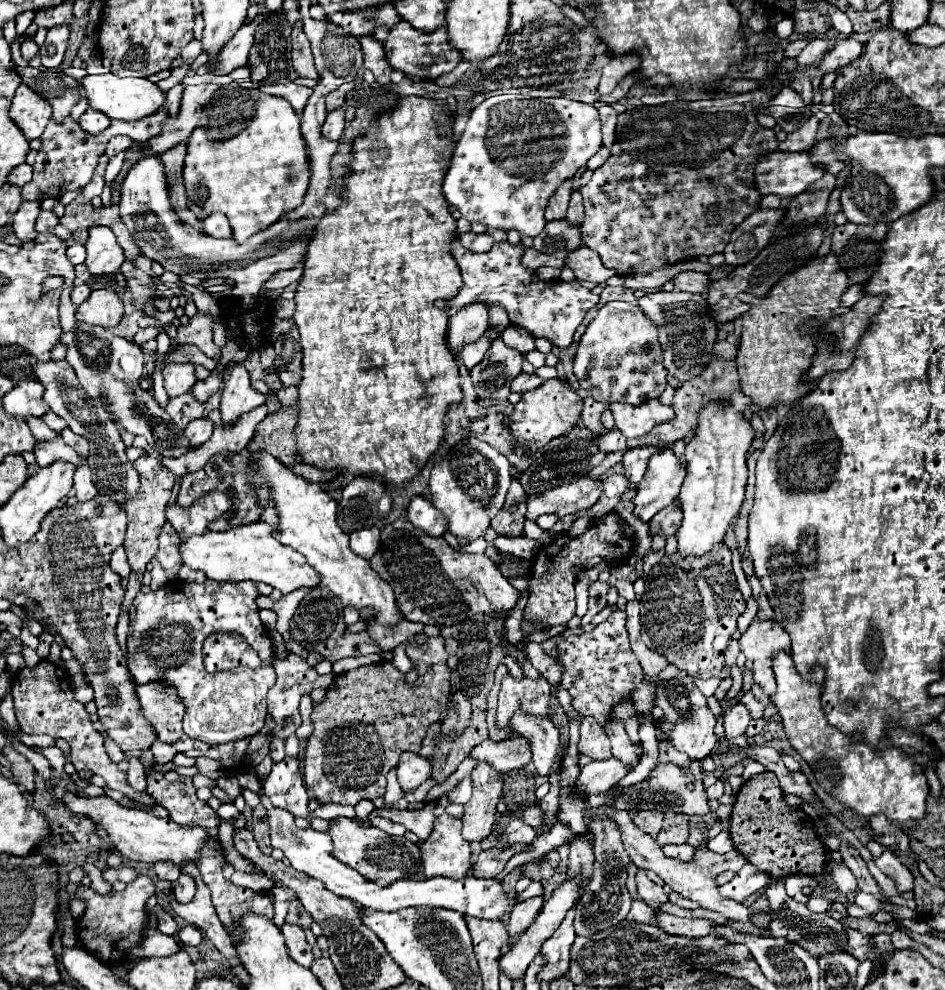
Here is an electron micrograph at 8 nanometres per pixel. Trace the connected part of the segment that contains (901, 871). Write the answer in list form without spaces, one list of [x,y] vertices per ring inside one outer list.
[[[885,849],[883,855],[879,859],[875,859],[875,865],[887,877],[891,877],[897,883],[899,893],[905,893],[905,891],[913,889],[913,875],[911,875],[911,871],[903,865],[903,861],[891,849]]]

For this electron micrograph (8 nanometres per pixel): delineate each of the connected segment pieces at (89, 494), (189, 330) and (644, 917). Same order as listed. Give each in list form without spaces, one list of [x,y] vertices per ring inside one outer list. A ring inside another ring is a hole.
[[[81,465],[79,469],[75,469],[75,477],[73,477],[73,489],[75,489],[75,497],[77,501],[89,501],[97,495],[97,489],[91,481],[91,471],[87,465]]]
[[[197,313],[189,325],[185,327],[179,327],[179,333],[177,333],[177,343],[179,345],[185,345],[185,343],[191,343],[191,345],[197,345],[207,357],[213,357],[213,359],[219,359],[221,355],[221,349],[217,345],[213,345],[213,335],[211,335],[211,317],[209,315],[203,315],[203,313]]]
[[[633,899],[633,903],[631,903],[631,911],[629,911],[629,919],[635,919],[635,921],[641,921],[641,923],[649,923],[649,925],[653,925],[655,921],[651,919],[655,915],[655,909],[651,909],[645,901],[641,901],[641,899]]]

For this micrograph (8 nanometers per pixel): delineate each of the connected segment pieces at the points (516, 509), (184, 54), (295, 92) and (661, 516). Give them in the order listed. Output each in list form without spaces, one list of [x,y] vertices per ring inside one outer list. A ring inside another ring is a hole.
[[[515,475],[511,479],[503,509],[495,515],[495,519],[491,519],[491,527],[497,531],[497,535],[519,537],[523,533],[523,501],[527,501],[527,493],[519,483],[519,475]]]
[[[192,40],[181,52],[181,55],[171,64],[171,70],[177,66],[186,63],[192,64],[194,60],[203,52],[202,43],[198,40]]]
[[[285,83],[285,85],[267,85],[261,89],[263,93],[269,93],[269,95],[275,95],[275,97],[283,97],[285,101],[291,103],[291,107],[295,109],[295,113],[301,117],[303,115],[303,109],[311,97],[311,89],[309,87],[301,87],[301,85],[295,85],[295,83]]]
[[[671,503],[667,509],[659,511],[651,521],[649,521],[649,535],[657,537],[671,537],[677,533],[681,525],[681,505],[679,503]]]

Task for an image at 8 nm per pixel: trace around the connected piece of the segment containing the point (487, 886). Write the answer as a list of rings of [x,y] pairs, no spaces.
[[[263,799],[263,805],[269,815],[271,845],[285,853],[285,857],[291,861],[291,867],[315,879],[321,879],[329,891],[333,891],[335,895],[353,899],[355,903],[363,907],[379,909],[379,911],[399,911],[405,907],[443,907],[443,909],[451,909],[451,911],[471,915],[477,919],[501,919],[509,909],[509,897],[503,889],[503,881],[495,877],[493,879],[465,877],[459,881],[447,879],[447,877],[433,877],[433,879],[421,879],[421,881],[403,879],[387,887],[379,887],[331,855],[331,837],[327,833],[317,833],[313,829],[297,829],[293,825],[291,813],[273,807],[267,799]]]

